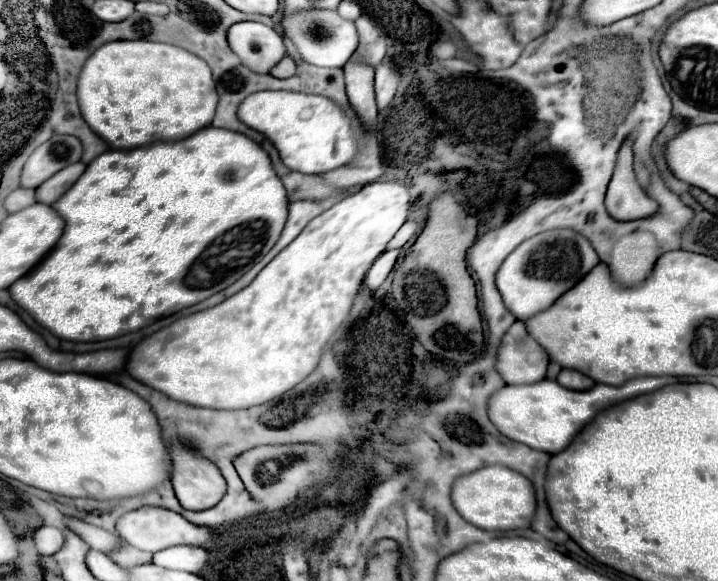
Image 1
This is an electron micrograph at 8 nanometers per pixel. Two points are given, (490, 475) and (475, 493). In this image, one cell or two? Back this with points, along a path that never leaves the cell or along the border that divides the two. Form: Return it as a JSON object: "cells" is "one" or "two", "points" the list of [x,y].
{"cells":"one","points":[[478,481]]}

